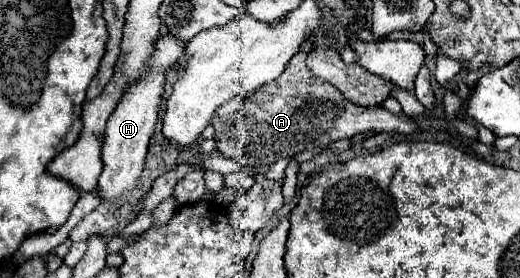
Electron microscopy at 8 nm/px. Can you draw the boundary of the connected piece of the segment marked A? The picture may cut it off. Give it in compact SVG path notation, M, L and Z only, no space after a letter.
M298 51L276 81L262 85L248 97L230 99L214 113L210 123L216 129L214 141L222 155L234 157L234 161L246 169L256 165L270 165L278 159L294 157L308 147L324 147L332 141L350 139L364 131L412 133L418 127L418 119L396 117L380 105L358 107L350 103L334 85L314 77L304 61L306 51Z

